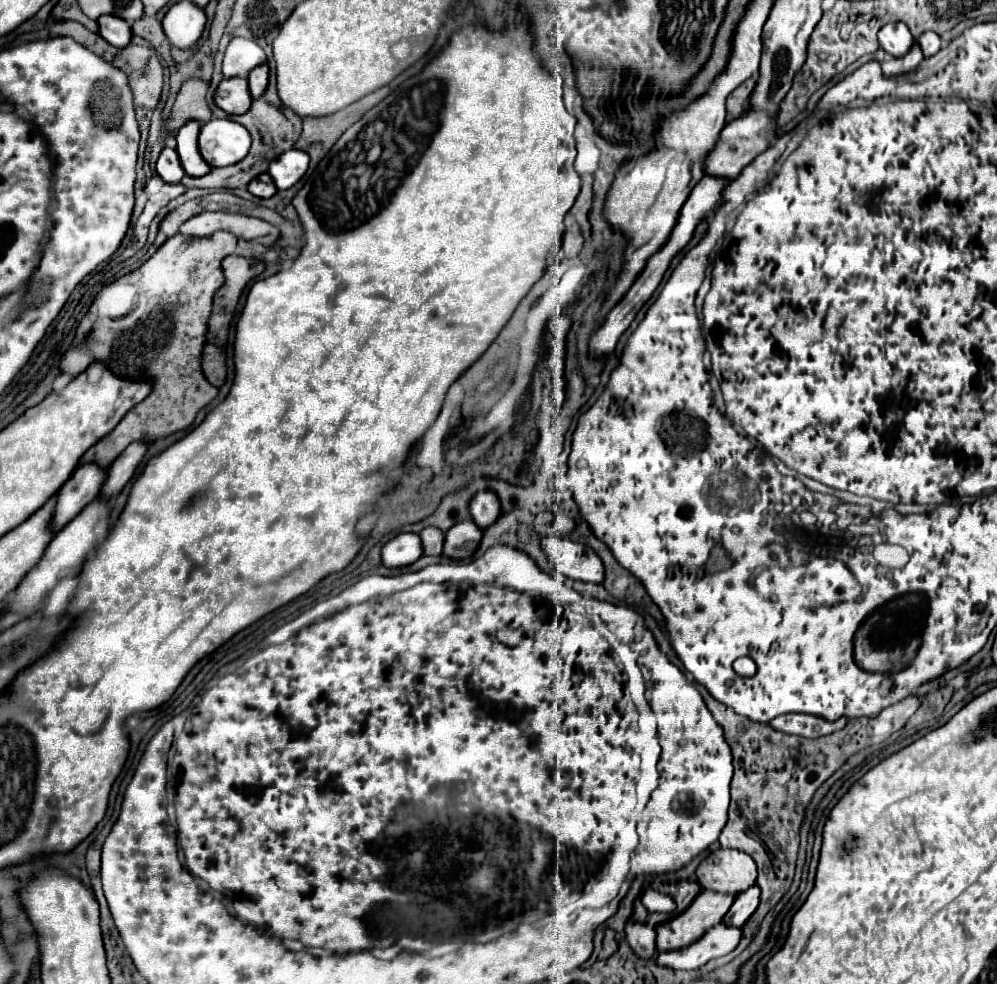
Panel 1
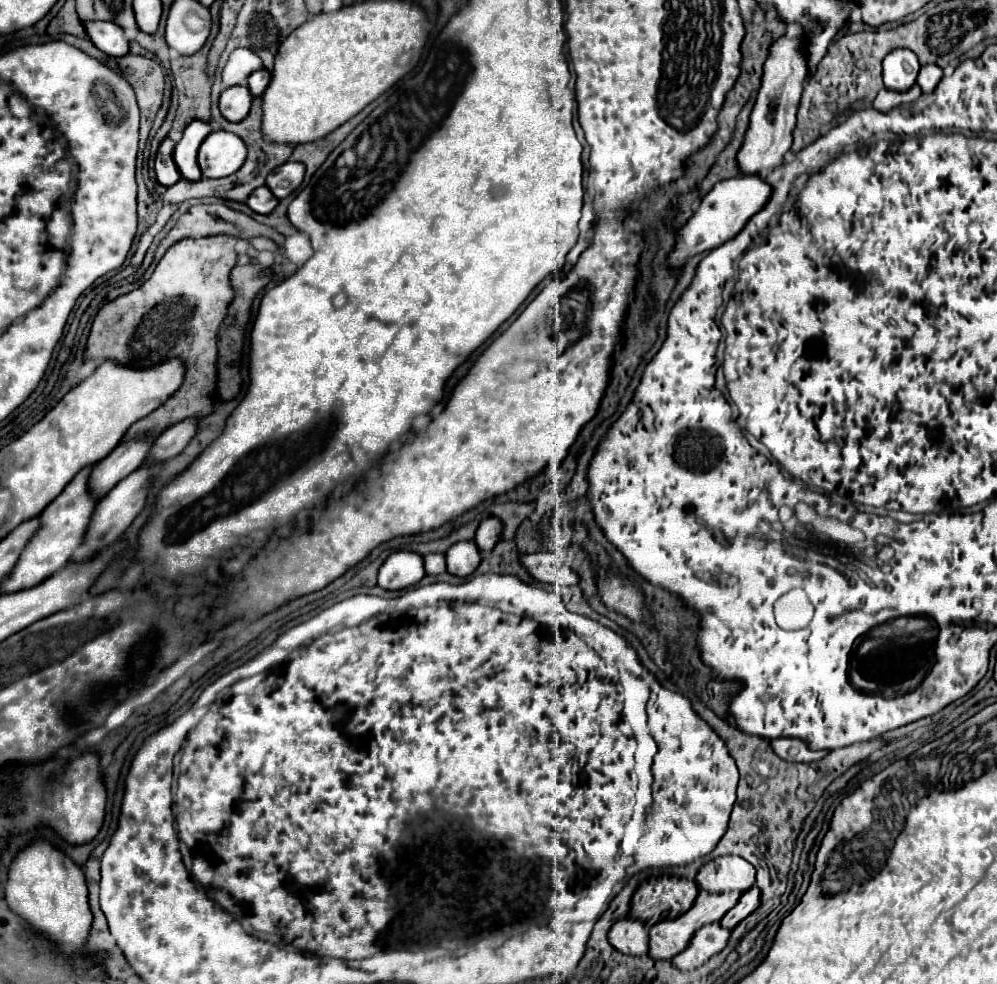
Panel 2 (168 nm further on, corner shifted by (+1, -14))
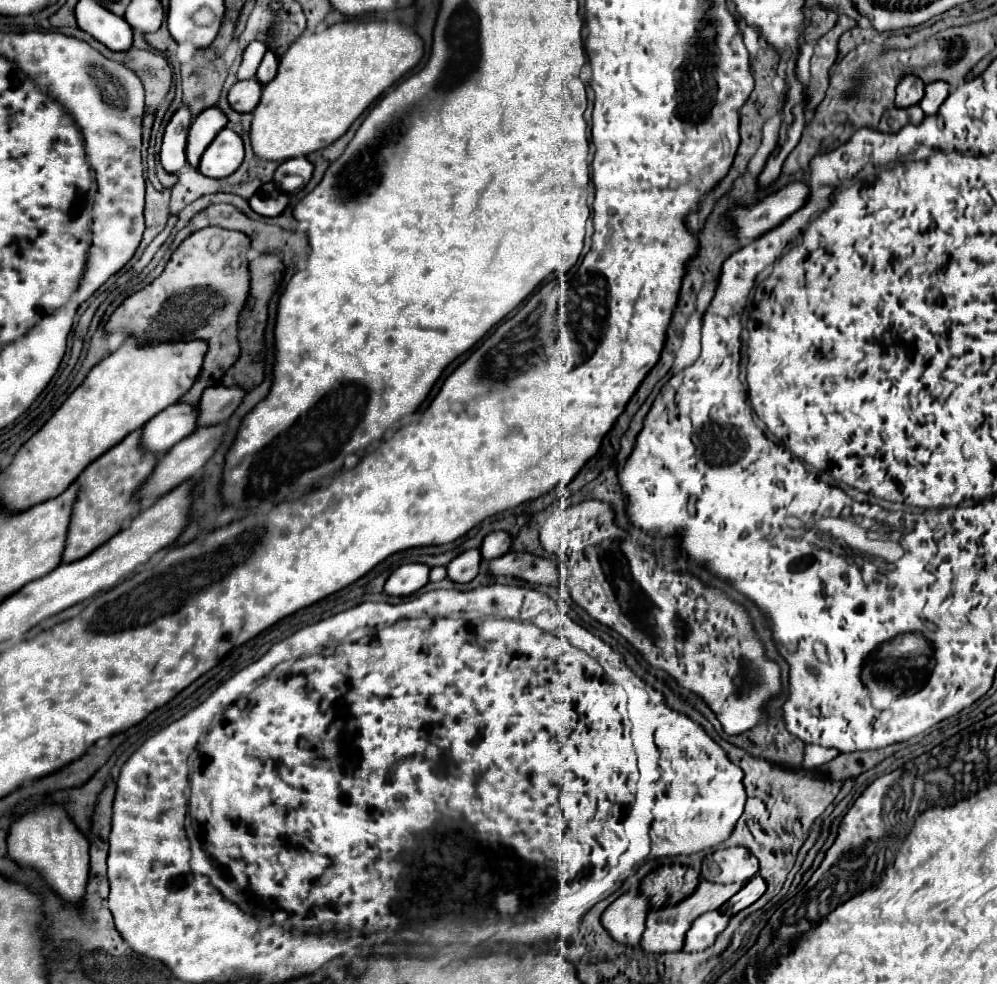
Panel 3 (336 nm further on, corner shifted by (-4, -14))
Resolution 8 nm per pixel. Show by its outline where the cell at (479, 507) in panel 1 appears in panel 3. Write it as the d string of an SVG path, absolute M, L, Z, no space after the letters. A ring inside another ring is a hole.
M501 530L491 532L485 536L485 540L481 544L481 556L485 560L499 558L511 550L511 542L513 542L513 538L507 532L501 532Z

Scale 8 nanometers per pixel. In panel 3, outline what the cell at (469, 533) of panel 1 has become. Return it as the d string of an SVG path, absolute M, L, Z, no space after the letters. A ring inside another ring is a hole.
M467 550L447 564L447 578L457 584L467 584L477 576L479 564L481 564L481 552Z

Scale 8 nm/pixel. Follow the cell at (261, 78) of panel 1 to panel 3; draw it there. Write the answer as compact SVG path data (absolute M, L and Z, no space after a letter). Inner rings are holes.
M269 50L269 52L265 54L259 70L257 70L257 78L259 78L261 84L267 84L267 82L271 82L271 80L275 78L275 74L277 74L277 64L279 64L279 58L275 56L275 52Z

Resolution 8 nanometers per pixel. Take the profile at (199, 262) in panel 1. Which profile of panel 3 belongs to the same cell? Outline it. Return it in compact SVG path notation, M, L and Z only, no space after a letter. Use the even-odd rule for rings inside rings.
M219 226L203 228L191 234L171 254L165 270L151 284L129 296L109 318L107 332L129 328L131 336L139 342L167 342L167 340L195 340L203 338L209 344L205 364L193 388L181 402L199 404L205 388L217 386L223 374L239 358L237 322L249 294L249 270L245 252L249 238L243 232L225 230Z

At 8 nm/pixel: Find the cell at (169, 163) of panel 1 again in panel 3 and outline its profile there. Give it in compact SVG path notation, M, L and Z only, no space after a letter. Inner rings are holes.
M181 106L165 128L163 146L161 146L161 164L171 174L179 172L187 162L185 146L187 146L189 126L191 126L191 112L187 106Z

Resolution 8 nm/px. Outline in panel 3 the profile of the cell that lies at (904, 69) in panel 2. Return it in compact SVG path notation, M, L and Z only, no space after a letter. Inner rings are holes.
M915 76L903 78L903 80L899 82L899 86L897 86L895 106L899 106L899 108L909 108L909 106L913 106L913 104L919 104L921 98L923 98L923 94L925 94L923 88L925 88L925 86L923 86L923 82L921 82L919 78L915 78Z

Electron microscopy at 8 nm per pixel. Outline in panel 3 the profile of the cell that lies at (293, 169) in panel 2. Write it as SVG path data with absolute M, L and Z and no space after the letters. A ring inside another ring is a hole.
M291 158L283 164L279 164L279 168L275 170L275 176L273 176L273 182L279 186L279 182L289 176L289 174L297 174L305 180L305 184L311 180L311 174L313 174L313 164L307 160L307 158Z

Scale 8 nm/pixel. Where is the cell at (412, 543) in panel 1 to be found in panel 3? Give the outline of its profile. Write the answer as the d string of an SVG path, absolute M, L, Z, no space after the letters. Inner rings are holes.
M405 564L397 568L385 582L385 594L409 596L429 582L429 568L425 564Z

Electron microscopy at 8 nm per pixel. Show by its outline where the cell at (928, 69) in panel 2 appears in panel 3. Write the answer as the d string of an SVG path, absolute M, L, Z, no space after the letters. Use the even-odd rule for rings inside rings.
M935 82L931 86L925 86L925 96L919 106L925 112L925 116L933 116L935 112L939 112L939 106L947 96L949 96L949 86L945 82Z

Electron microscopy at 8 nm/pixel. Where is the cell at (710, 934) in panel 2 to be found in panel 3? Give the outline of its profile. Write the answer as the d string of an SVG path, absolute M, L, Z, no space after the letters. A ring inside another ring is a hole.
M721 910L715 912L705 912L703 916L699 916L699 920L695 920L695 924L689 928L687 932L687 940L685 940L685 952L697 952L697 950L705 950L709 948L717 934L725 930L729 922L729 916L723 914Z

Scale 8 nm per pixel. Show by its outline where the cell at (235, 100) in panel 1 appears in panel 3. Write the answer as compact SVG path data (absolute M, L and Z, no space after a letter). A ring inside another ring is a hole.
M257 78L241 80L229 90L229 104L237 112L253 112L261 98L261 84Z

